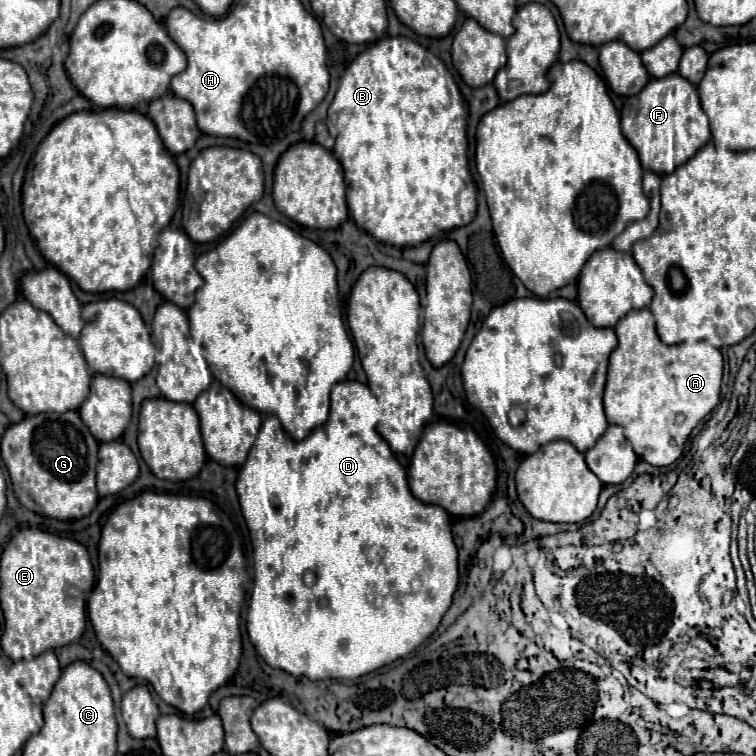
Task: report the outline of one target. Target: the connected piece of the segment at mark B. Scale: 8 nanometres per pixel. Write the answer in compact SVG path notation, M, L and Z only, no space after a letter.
M382 37L380 41L372 43L366 51L362 51L346 69L346 73L340 79L340 87L336 91L336 97L328 109L328 119L326 119L330 135L336 139L334 145L334 155L340 161L344 169L344 181L346 181L346 199L348 199L348 209L356 225L360 229L368 231L374 239L382 243L390 243L396 247L412 247L420 245L440 231L456 229L462 225L468 225L474 215L476 215L476 185L468 169L468 141L466 141L466 105L464 99L458 91L458 85L452 77L452 73L446 69L446 65L432 55L428 49L424 49L420 43L408 39L408 37Z

